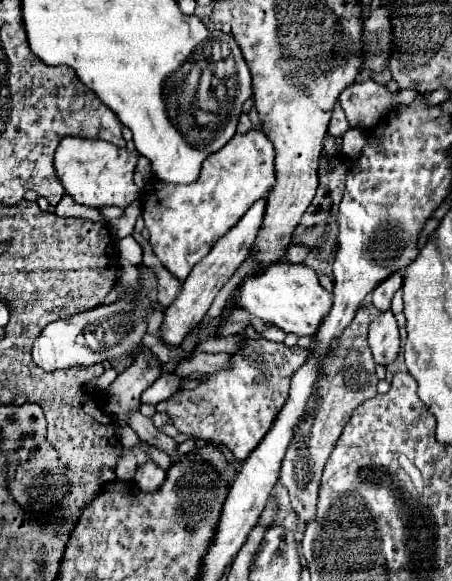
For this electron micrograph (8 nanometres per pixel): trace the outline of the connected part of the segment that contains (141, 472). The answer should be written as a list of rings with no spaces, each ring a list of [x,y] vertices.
[[[146,462],[146,464],[138,466],[134,482],[138,484],[138,488],[142,492],[156,492],[164,484],[164,478],[166,478],[166,472],[158,464]]]

